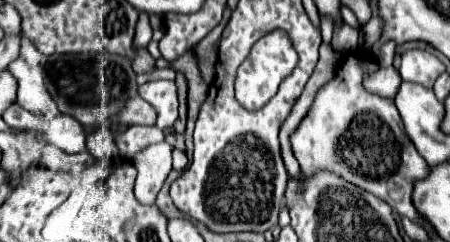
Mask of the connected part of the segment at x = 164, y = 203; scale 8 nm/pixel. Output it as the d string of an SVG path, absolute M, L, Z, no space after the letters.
M172 170L170 172L170 176L166 178L166 182L164 182L160 192L158 193L158 198L156 198L156 206L162 210L162 213L167 217L168 220L170 218L179 217L179 211L174 206L174 202L170 200L170 184L176 180L180 176L180 172L176 172L176 170Z

